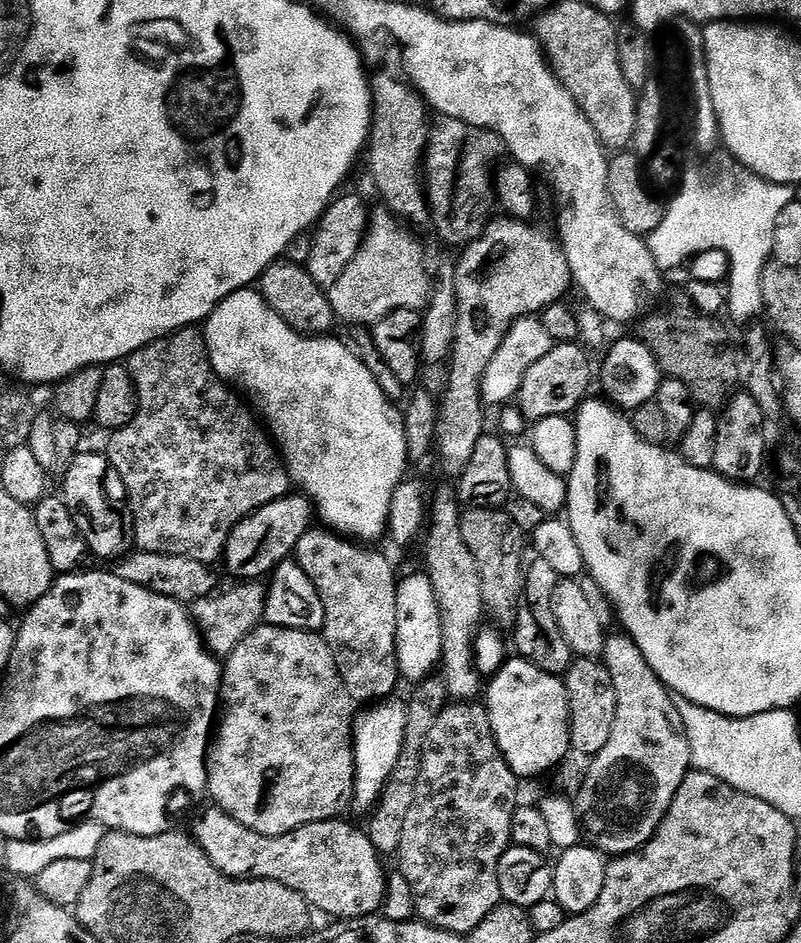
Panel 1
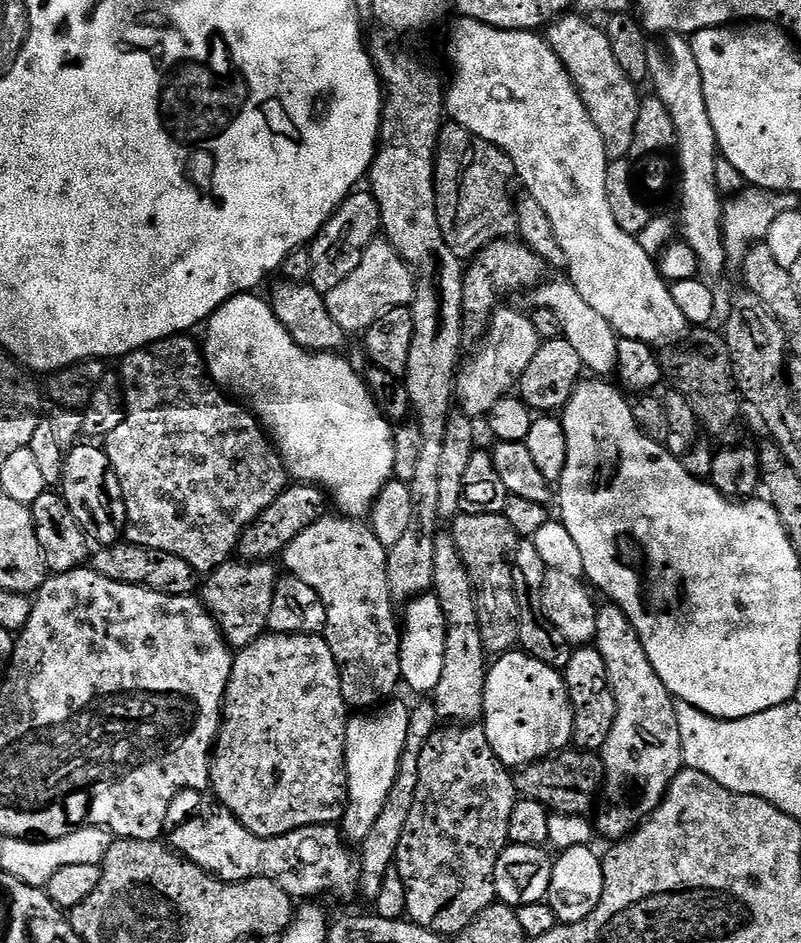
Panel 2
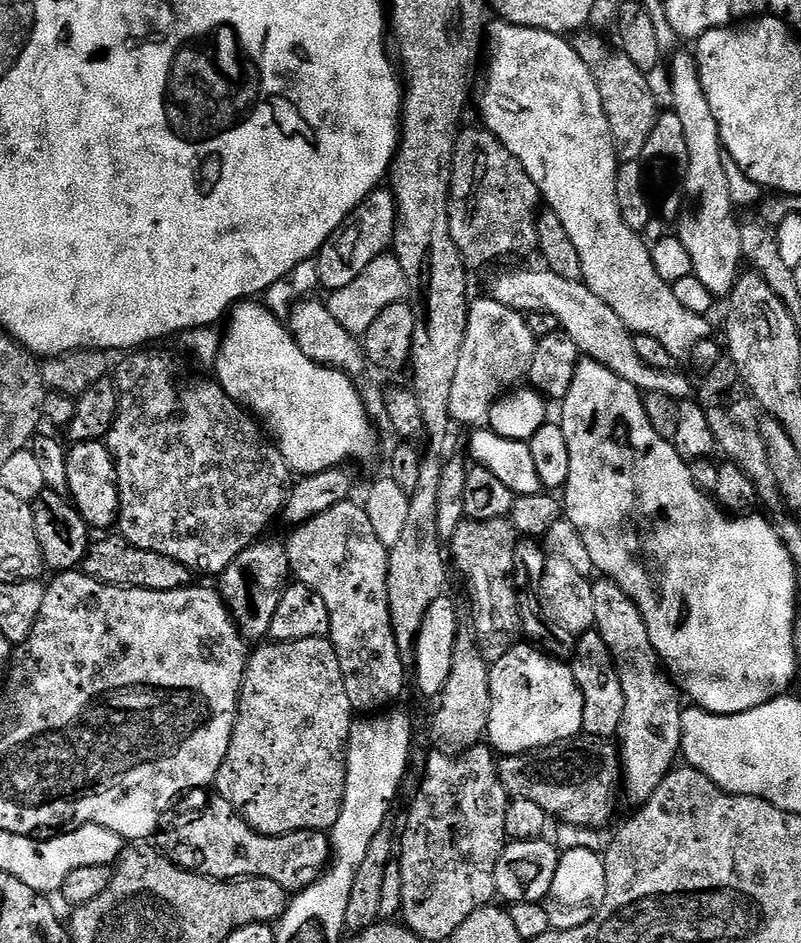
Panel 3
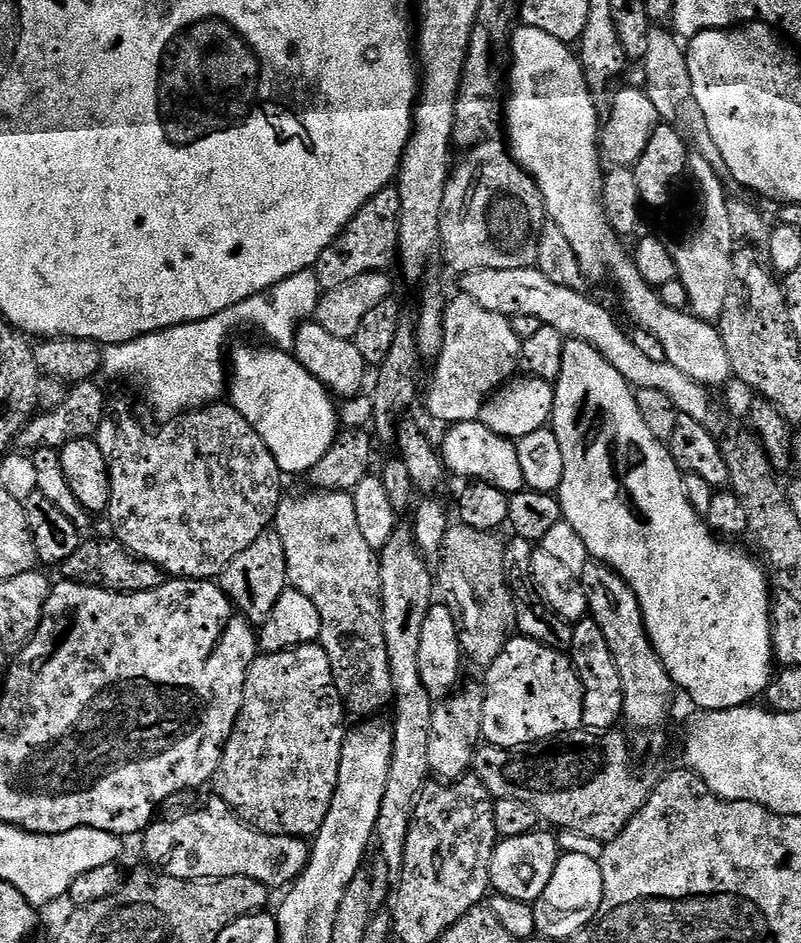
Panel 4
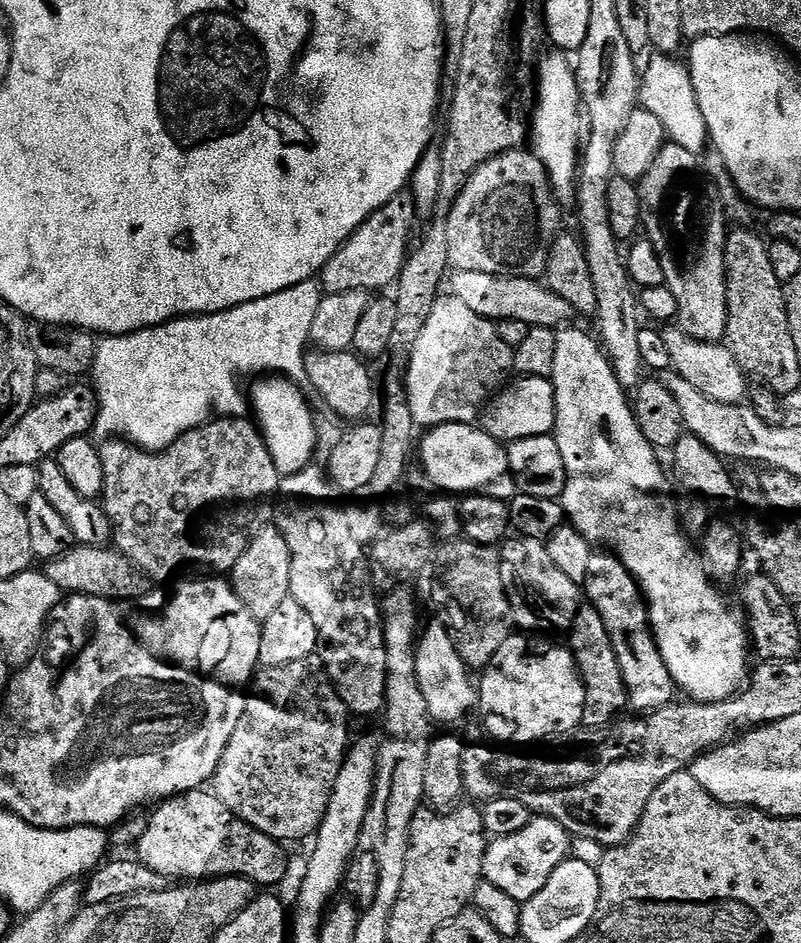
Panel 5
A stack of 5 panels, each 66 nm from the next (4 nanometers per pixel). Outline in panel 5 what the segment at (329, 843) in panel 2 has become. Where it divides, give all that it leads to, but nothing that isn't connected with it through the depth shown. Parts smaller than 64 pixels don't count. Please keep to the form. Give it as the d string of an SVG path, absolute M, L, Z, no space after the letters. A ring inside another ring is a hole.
M197 790L169 796L156 810L152 817L147 817L144 832L134 845L134 851L140 855L137 856L139 863L156 876L169 876L172 882L203 882L221 876L245 876L253 884L263 886L278 883L288 872L288 860L280 849L283 848L281 841L242 822L229 808L222 806L222 802L211 791Z

